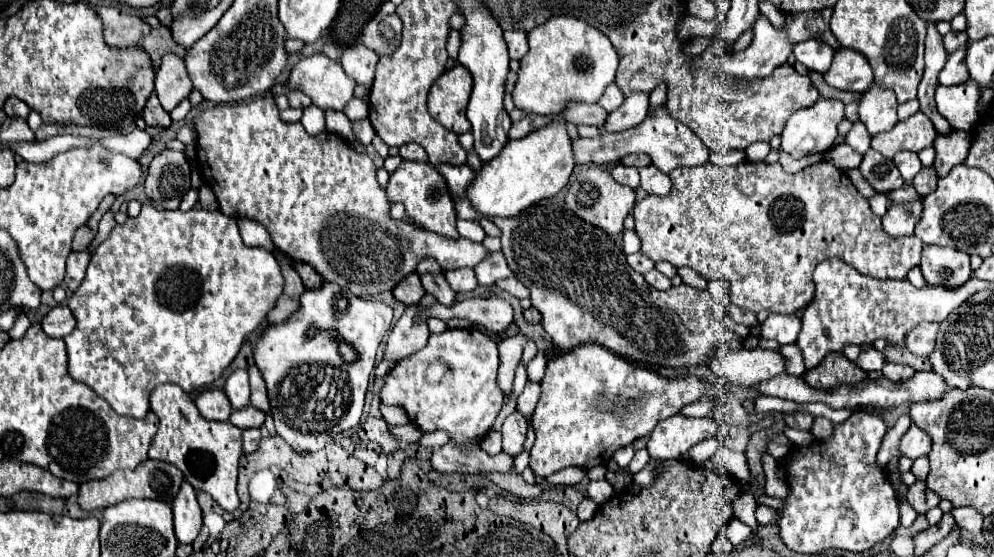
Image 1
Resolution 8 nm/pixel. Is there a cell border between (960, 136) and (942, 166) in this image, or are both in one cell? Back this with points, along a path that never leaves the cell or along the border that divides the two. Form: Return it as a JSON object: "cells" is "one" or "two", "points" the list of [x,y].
{"cells":"one","points":[[957,154]]}

